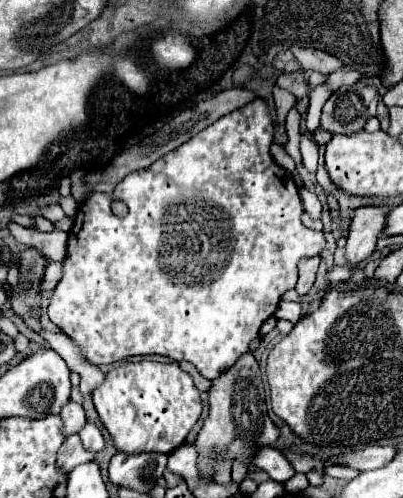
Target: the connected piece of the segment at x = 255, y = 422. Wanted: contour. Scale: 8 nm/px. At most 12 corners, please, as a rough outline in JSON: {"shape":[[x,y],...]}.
{"shape":[[252,352],[212,382],[194,442],[212,482],[216,456],[252,466],[278,428]]}

